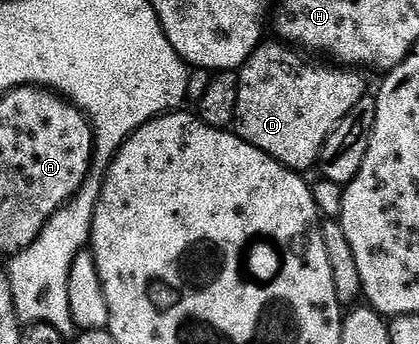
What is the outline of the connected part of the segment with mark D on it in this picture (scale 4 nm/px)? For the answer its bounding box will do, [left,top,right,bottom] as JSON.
[233,40,366,172]

